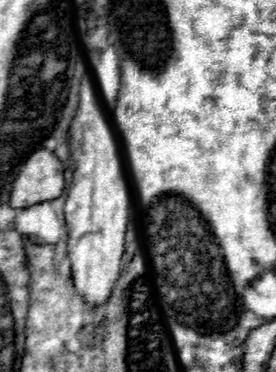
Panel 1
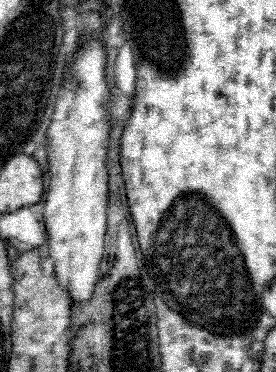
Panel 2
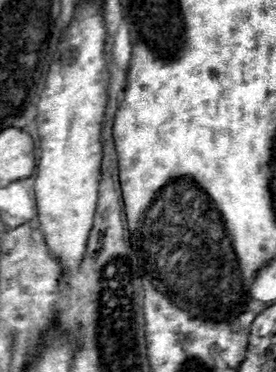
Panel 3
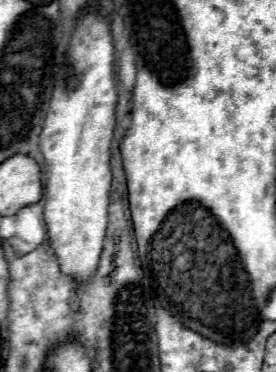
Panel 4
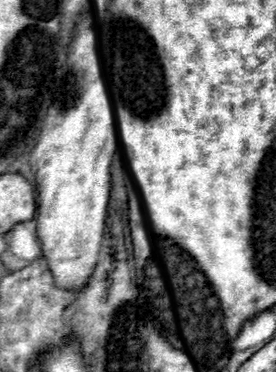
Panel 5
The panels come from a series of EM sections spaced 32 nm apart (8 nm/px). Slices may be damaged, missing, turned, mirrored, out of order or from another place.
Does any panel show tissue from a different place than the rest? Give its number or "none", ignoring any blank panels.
none

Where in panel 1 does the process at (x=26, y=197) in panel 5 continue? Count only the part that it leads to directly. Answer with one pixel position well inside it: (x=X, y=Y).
(x=41, y=179)

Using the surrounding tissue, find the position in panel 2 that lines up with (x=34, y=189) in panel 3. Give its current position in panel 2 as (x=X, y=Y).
(x=43, y=215)

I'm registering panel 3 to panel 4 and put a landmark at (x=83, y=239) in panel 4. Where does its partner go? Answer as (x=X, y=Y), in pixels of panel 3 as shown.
(x=73, y=215)

